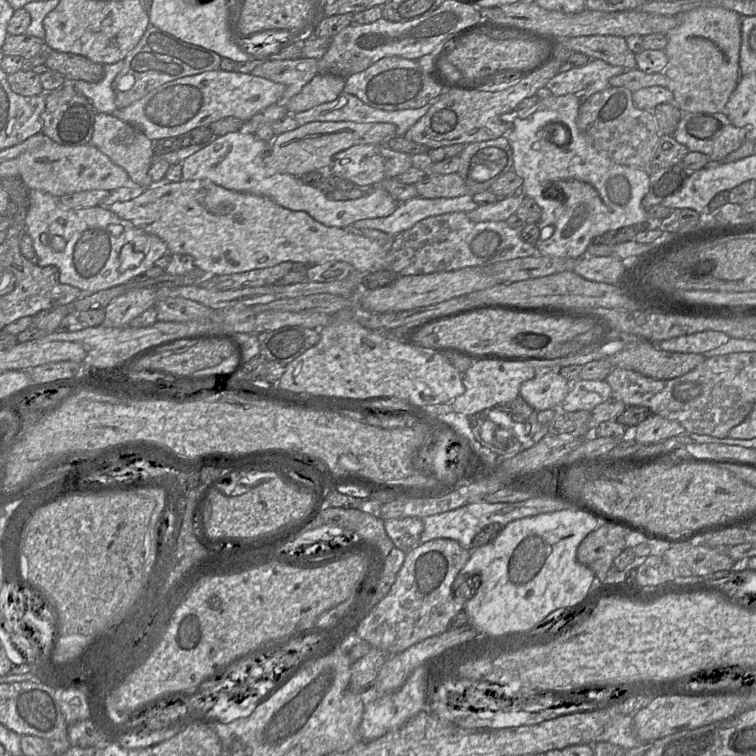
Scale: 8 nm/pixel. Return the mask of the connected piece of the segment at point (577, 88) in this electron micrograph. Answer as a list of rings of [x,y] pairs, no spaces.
[[[591,60],[583,67],[573,67],[569,71],[558,73],[547,82],[546,87],[555,96],[576,94],[580,98],[588,98],[608,88],[610,78],[625,71],[625,68],[613,66],[603,60]]]

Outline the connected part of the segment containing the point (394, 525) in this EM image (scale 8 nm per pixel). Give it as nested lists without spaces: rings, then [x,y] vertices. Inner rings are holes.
[[[405,517],[385,520],[384,528],[394,547],[407,553],[420,544],[424,525],[422,518]]]

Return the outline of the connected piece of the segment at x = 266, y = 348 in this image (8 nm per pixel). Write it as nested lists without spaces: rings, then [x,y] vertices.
[[[286,326],[273,331],[257,334],[260,353],[267,360],[287,365],[307,349],[315,346],[321,339],[315,328]]]

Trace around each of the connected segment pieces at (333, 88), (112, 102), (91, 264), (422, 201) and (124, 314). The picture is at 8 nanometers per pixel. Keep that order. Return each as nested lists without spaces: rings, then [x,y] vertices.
[[[317,74],[286,106],[289,114],[303,112],[323,103],[334,101],[342,92],[345,78],[331,74]]]
[[[119,60],[113,64],[103,65],[103,78],[95,83],[82,80],[67,81],[74,89],[82,93],[93,104],[97,112],[113,114],[117,109],[115,92],[112,89],[112,82],[116,75],[123,69],[124,61]]]
[[[29,189],[28,194],[25,231],[33,241],[36,264],[58,267],[60,282],[80,289],[83,294],[124,284],[144,274],[156,260],[168,254],[161,238],[119,218],[108,207],[65,208],[60,197],[37,189]]]
[[[470,193],[453,198],[428,199],[418,196],[399,203],[390,216],[358,220],[353,225],[359,229],[379,230],[394,237],[428,217],[452,212],[467,213],[478,207]]]
[[[135,288],[118,296],[105,308],[105,318],[102,326],[107,328],[122,328],[129,322],[154,306],[156,291],[152,288]]]

